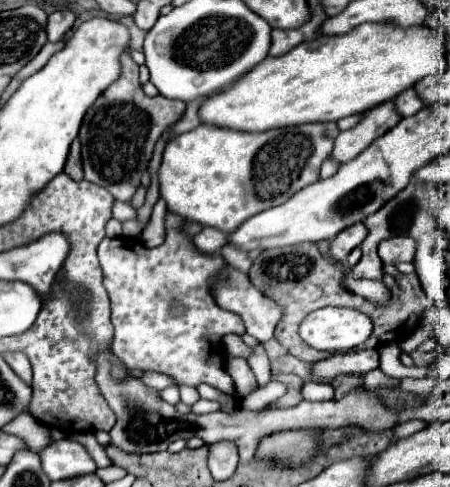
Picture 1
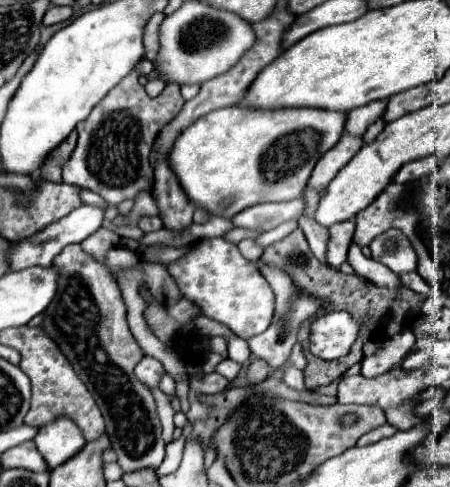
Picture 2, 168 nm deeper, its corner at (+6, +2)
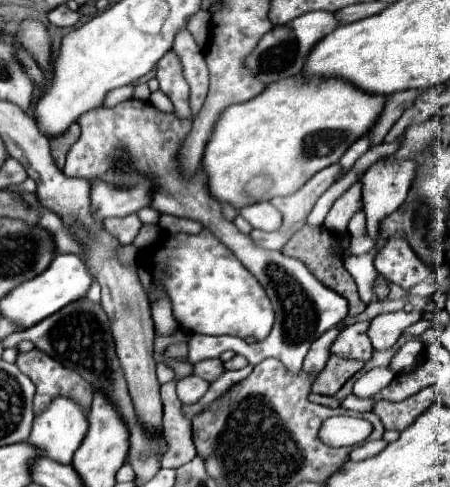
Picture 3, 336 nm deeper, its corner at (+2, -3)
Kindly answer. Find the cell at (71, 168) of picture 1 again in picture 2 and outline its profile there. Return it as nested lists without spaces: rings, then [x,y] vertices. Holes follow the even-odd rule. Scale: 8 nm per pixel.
[[[72,132],[72,134],[48,156],[48,160],[44,162],[44,166],[40,168],[42,178],[52,180],[52,182],[62,182],[62,166],[64,166],[64,162],[66,162],[66,160],[70,158],[70,154],[72,154],[72,150],[74,150],[74,146],[76,146],[76,138],[78,138],[78,134]]]

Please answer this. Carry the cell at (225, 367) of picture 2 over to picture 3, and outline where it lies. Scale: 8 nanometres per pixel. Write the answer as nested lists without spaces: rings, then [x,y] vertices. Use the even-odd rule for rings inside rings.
[[[204,359],[204,361],[192,365],[192,375],[198,375],[206,381],[214,381],[220,373],[224,373],[224,367],[222,367],[220,359],[208,359],[208,361]]]

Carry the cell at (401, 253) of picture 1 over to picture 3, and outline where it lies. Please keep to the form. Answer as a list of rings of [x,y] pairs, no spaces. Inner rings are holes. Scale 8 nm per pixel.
[[[390,239],[386,247],[376,255],[374,267],[390,283],[400,285],[402,289],[410,289],[430,275],[430,269],[418,259],[418,255],[404,239]]]

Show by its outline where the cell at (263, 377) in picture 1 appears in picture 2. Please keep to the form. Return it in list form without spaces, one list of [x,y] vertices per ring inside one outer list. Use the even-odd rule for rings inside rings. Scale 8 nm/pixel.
[[[226,332],[224,336],[228,336],[228,358],[240,362],[240,364],[246,364],[250,360],[250,350],[248,350],[248,342],[234,336],[232,332]]]

